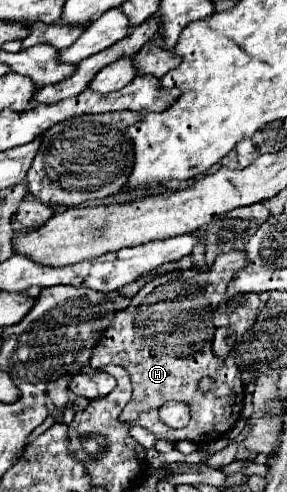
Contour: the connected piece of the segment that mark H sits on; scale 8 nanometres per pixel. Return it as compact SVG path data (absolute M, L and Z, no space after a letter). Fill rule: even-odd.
M233 250L221 254L209 270L219 272L219 282L207 284L207 288L199 294L191 294L171 302L121 310L111 320L111 326L103 330L89 360L89 366L101 368L105 364L119 364L129 372L133 396L119 414L123 422L127 422L129 426L143 426L153 432L155 438L165 438L169 442L191 440L195 444L213 442L235 426L245 400L245 388L239 376L241 370L234 358L217 358L211 350L211 344L215 334L213 330L217 330L219 326L233 326L240 339L251 328L251 324L255 324L261 304L257 294L243 294L233 300L223 298L227 284L245 264L247 258L243 252ZM205 376L213 380L213 388L209 392L199 392L199 382ZM169 400L185 402L191 408L191 420L183 430L173 430L159 420L159 408Z

